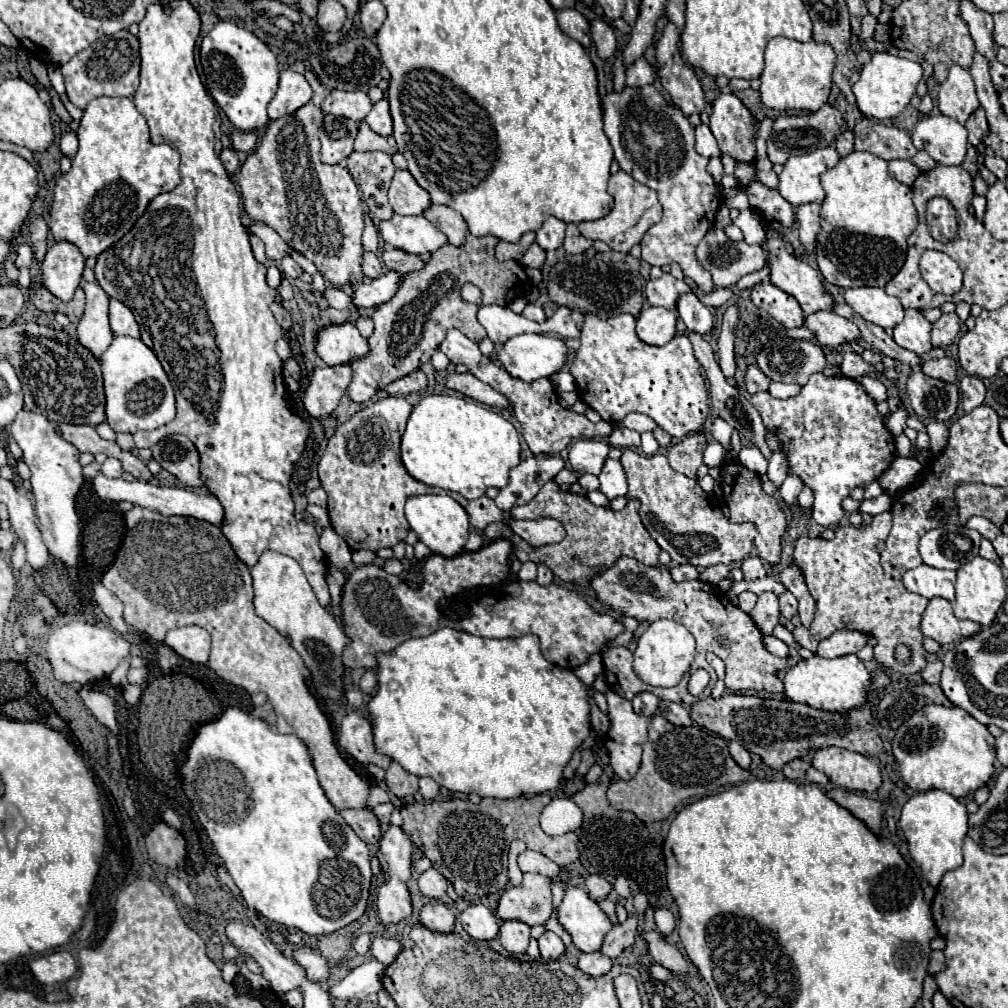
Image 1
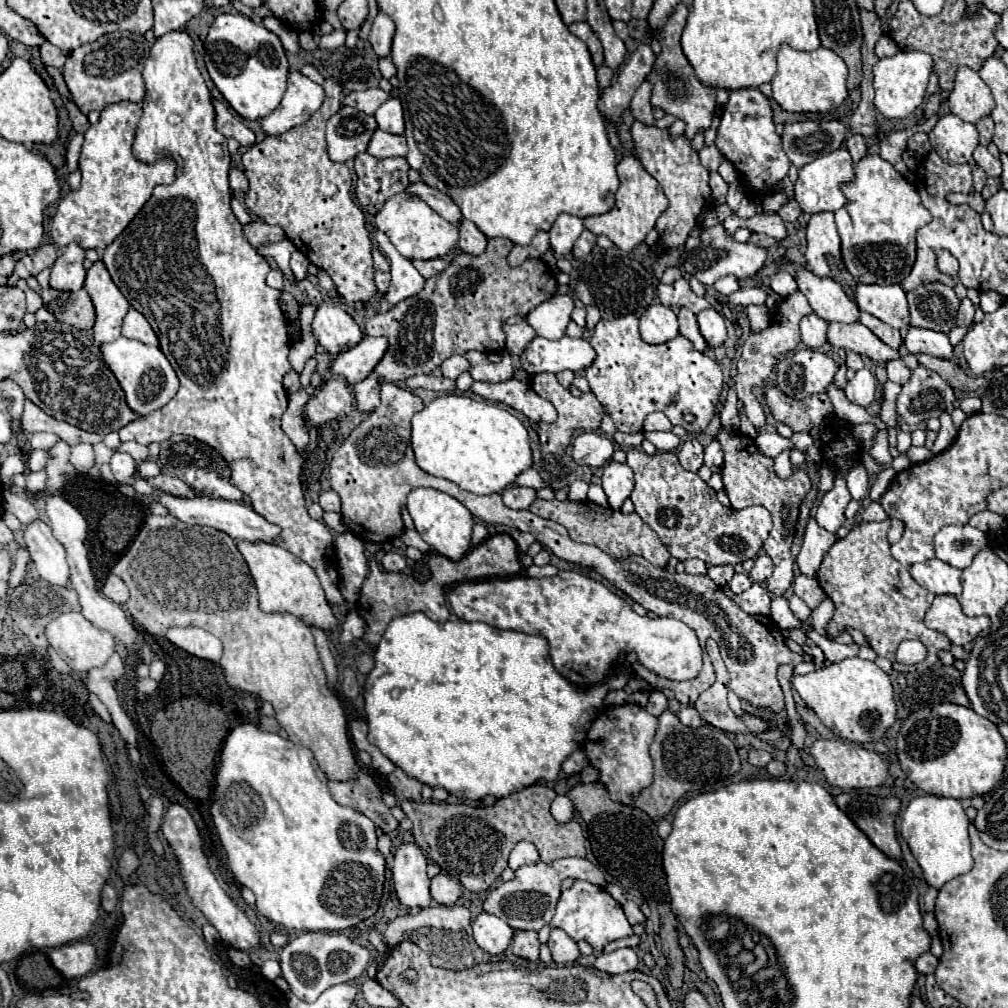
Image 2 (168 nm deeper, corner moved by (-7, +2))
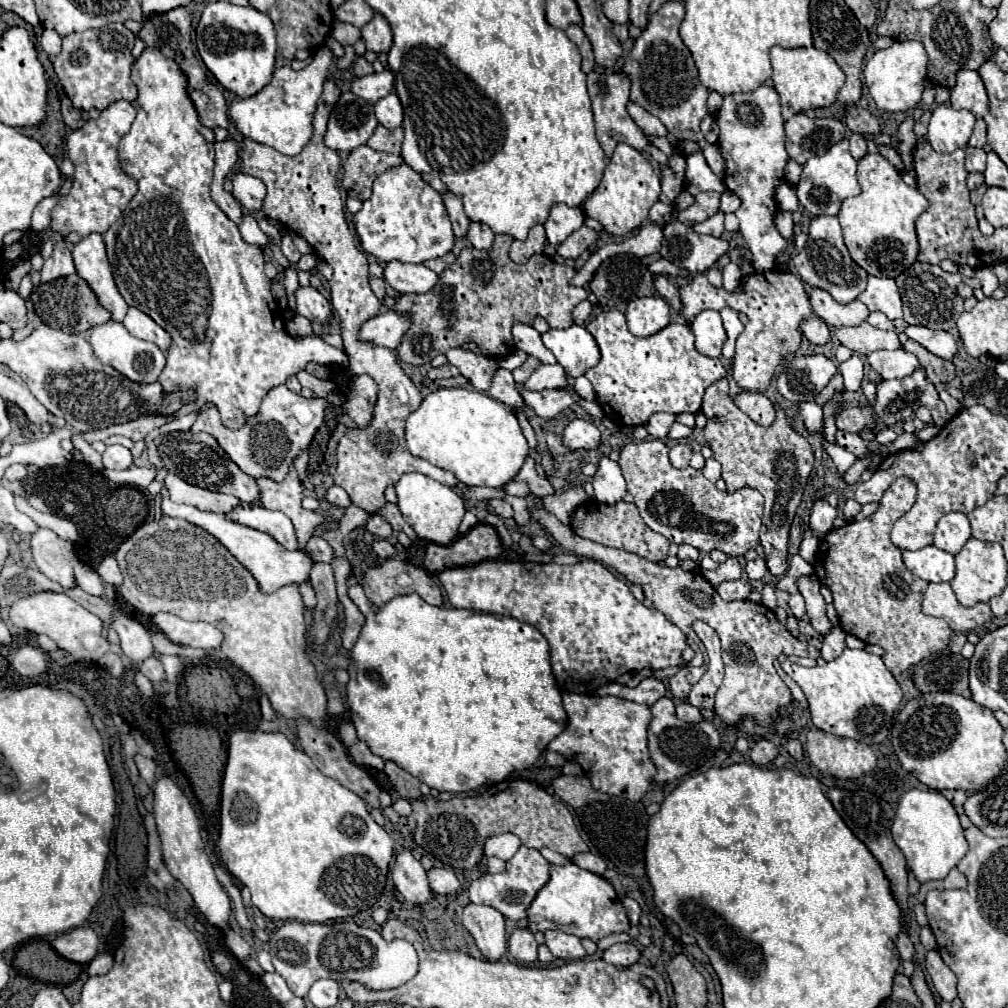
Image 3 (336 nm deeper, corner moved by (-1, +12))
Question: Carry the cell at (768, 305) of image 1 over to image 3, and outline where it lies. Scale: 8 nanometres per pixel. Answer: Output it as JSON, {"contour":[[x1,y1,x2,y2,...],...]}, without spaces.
{"contour":[[811,316,811,318,803,320,801,322,801,332,815,346,823,346,823,344,827,344,831,340,829,326,821,318,817,318,817,316]]}

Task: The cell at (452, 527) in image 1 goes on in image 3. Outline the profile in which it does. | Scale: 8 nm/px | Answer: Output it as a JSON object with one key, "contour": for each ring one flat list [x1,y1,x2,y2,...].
{"contour":[[403,474,401,480,395,484,397,492,397,506,405,518,405,522,417,532,419,538,431,540,437,544,449,544,457,538,457,528,465,514,463,498,449,486,423,476,423,474]]}

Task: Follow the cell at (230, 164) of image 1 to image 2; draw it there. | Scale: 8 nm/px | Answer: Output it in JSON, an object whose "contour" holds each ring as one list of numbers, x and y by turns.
{"contour":[[233,168,233,170,231,170,231,174,229,174,229,184,231,184,233,190,243,190,243,192,247,192,247,186,249,186,245,174,243,174,239,168]]}

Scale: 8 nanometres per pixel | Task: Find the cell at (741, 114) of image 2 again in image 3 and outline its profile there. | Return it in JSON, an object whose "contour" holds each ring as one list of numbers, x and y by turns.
{"contour":[[759,86,755,92,749,94,731,94,723,98,723,106,717,112,717,124,719,124,719,150,725,158,725,186,741,200,741,206,737,208,737,218,741,222,741,236,749,244,749,250,753,254,753,268,755,272,769,272,775,266,775,258,785,250,787,240,779,234,775,228,775,214,777,214,777,202,775,202,775,188,785,180,785,164,789,160,789,154,785,150,785,120,781,116,779,108,779,96,775,88,771,86]]}

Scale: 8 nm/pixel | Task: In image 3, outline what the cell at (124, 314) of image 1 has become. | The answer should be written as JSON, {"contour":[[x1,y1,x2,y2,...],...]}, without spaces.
{"contour":[[129,308,123,324,125,324,125,328,127,328,133,336,157,344,163,352,169,350,171,334,165,332,159,324,155,324,153,318,147,316,145,312,141,312,141,310,137,310,137,308]]}

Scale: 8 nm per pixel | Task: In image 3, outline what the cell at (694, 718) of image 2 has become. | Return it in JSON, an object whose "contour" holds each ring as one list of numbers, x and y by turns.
{"contour":[[683,702,683,704,677,706,677,718,685,720,685,722,689,722,689,724,697,724,697,722,703,720,701,712,699,712,695,706,687,704,687,702]]}

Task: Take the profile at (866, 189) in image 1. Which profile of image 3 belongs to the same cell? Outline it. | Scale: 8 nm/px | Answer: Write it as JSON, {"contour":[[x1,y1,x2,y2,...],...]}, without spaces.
{"contour":[[867,154,861,158,857,178,861,194,845,198,839,212,839,224,843,228,847,250,851,258,867,270,867,274,897,278,917,260,919,242,915,220,929,208,929,202,917,188,907,186,901,180,901,174,881,154]]}

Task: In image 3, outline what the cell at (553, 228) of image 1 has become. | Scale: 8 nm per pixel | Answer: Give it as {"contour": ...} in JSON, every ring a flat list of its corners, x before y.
{"contour":[[555,204,551,216,545,222,547,240,551,246,559,246,569,234,573,234,583,224,581,208,571,208,567,204]]}

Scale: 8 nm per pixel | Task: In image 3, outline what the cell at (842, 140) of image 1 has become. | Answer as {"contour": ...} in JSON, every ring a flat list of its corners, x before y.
{"contour":[[851,134,849,138,851,142,851,154,855,160,861,160,865,154,867,154,867,144,865,144,865,138,861,134]]}

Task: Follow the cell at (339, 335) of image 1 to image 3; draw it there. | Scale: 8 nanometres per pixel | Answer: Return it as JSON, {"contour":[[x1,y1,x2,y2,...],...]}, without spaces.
{"contour":[[299,286,295,292,295,310,297,314,309,318,311,322,329,322,331,316,331,306,327,302,327,298,315,290,313,286]]}

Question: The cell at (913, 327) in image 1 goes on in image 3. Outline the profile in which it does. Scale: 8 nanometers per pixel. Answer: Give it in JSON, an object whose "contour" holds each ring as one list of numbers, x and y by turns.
{"contour":[[907,326,905,334,911,340,919,342,923,348,927,348,931,354,935,354,943,360,953,360,953,356,957,354,957,342,945,330,929,330,929,328,921,328,921,326]]}

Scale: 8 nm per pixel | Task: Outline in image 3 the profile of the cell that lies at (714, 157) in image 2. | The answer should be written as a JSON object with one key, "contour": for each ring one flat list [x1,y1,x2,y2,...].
{"contour":[[701,150,687,156,687,166,685,166,685,190,693,196,705,190,715,190,715,192,725,192,725,184,721,178,717,178,711,168,707,166]]}

